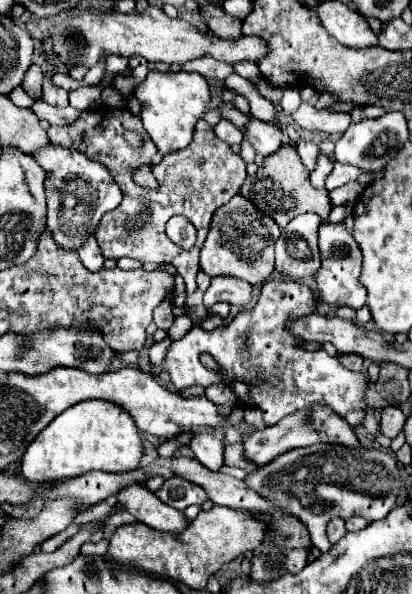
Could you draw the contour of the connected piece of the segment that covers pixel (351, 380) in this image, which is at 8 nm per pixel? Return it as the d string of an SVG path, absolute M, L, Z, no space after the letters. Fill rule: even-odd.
M267 280L267 284L261 286L257 304L249 312L245 312L245 310L239 312L227 326L215 328L211 332L195 326L181 340L173 342L171 348L167 350L167 356L161 362L161 366L151 366L153 376L159 376L161 370L167 370L171 376L171 382L175 384L177 390L183 390L193 384L201 384L201 386L225 384L225 386L233 388L239 404L261 408L267 426L277 424L283 416L293 414L303 408L309 408L311 404L327 404L339 416L343 416L351 426L359 426L365 416L363 406L365 406L367 378L361 372L351 372L351 370L343 368L339 362L339 356L329 356L325 350L307 352L303 348L297 348L297 344L301 340L297 340L291 332L285 332L285 320L289 320L293 316L305 316L315 310L317 310L317 298L307 284L303 284L303 282L297 284L293 280ZM203 352L209 352L221 364L221 368L223 368L221 378L217 374L209 372L207 368L203 368L203 364L199 362L199 354L203 354Z

